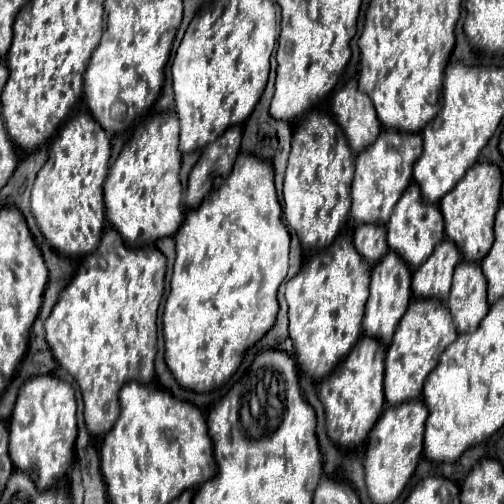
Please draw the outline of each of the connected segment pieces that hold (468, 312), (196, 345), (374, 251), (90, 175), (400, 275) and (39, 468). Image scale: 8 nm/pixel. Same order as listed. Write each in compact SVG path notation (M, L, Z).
M460 260L456 264L446 306L454 316L458 332L476 330L480 320L488 314L490 306L486 300L486 280L478 260Z
M238 154L230 176L216 176L210 194L204 196L200 206L186 210L186 218L174 234L174 240L176 262L162 314L166 364L180 386L194 392L210 392L230 380L240 366L246 348L254 346L276 320L276 294L288 272L290 232L282 222L272 164L254 154Z
M358 224L352 232L352 240L354 240L354 248L360 252L360 256L370 262L376 264L384 252L388 252L388 242L386 242L386 226L382 224Z
M88 112L70 116L54 136L46 164L40 168L30 196L32 214L48 244L64 256L94 252L104 230L102 184L108 174L110 136Z
M388 252L384 256L384 260L380 260L380 264L376 264L376 268L372 268L372 280L370 280L370 298L366 302L366 314L364 314L364 334L382 340L384 344L390 344L392 334L400 322L400 318L406 312L406 306L410 302L410 276L412 270L410 266L396 254L396 252Z
M36 374L28 378L18 392L12 416L8 420L8 430L14 466L28 472L38 488L52 488L56 480L66 476L74 456L76 398L72 386L50 374Z

